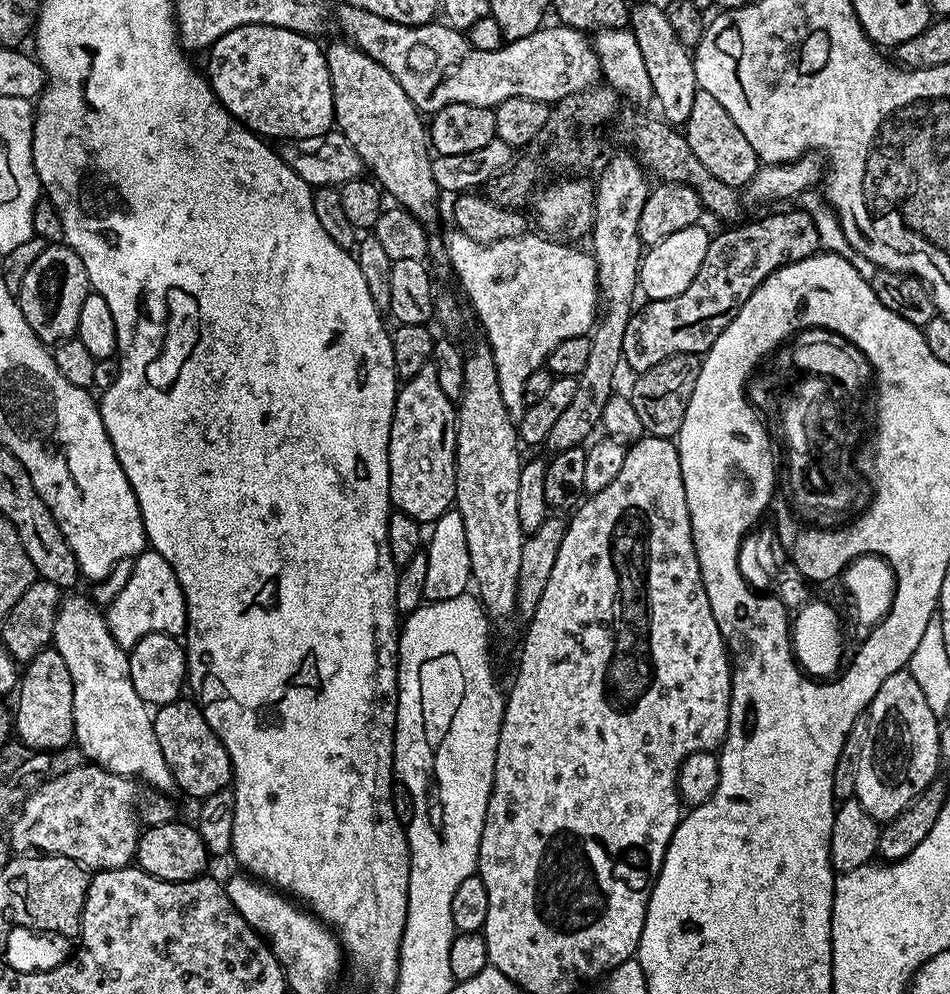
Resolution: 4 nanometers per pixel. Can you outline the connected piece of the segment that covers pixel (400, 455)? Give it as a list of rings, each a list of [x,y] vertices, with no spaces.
[[[434,363],[422,366],[422,370],[414,374],[414,378],[405,380],[399,385],[388,439],[391,507],[402,514],[410,514],[410,518],[419,520],[424,526],[431,525],[456,503],[457,415],[457,405],[441,389]]]

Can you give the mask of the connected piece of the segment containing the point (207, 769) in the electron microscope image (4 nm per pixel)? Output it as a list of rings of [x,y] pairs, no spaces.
[[[187,699],[159,705],[152,717],[152,725],[158,746],[162,746],[162,758],[166,758],[166,766],[170,766],[176,788],[199,802],[210,794],[225,791],[231,785],[232,763],[218,734],[210,730],[210,722],[206,722],[199,704]]]

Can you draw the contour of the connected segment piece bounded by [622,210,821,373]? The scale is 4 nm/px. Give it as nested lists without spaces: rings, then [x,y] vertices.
[[[772,212],[761,220],[752,220],[749,224],[737,223],[728,226],[725,232],[720,232],[711,237],[706,250],[706,258],[702,258],[702,266],[698,266],[698,274],[694,274],[694,282],[682,290],[674,298],[661,300],[648,300],[645,308],[633,311],[630,322],[626,326],[626,334],[622,338],[622,354],[626,362],[638,373],[658,366],[666,358],[674,354],[704,354],[714,346],[718,334],[726,330],[734,322],[738,310],[746,306],[746,298],[770,278],[782,266],[802,262],[802,258],[810,258],[821,251],[818,238],[818,226],[814,226],[814,218],[808,212]]]

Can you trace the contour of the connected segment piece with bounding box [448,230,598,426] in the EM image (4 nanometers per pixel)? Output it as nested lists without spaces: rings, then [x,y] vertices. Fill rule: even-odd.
[[[452,230],[452,233],[448,236],[448,260],[452,263],[453,270],[460,278],[460,284],[464,287],[464,292],[468,295],[468,300],[472,303],[472,308],[476,311],[476,316],[480,319],[485,334],[488,335],[486,343],[494,354],[494,366],[498,370],[498,388],[502,390],[502,400],[506,402],[506,410],[510,414],[512,423],[517,426],[522,422],[522,414],[526,407],[524,402],[526,398],[526,378],[530,378],[530,374],[534,374],[534,370],[545,367],[550,350],[554,350],[554,346],[558,346],[558,342],[566,342],[566,338],[588,336],[598,319],[596,259],[592,256],[591,251],[579,252],[576,248],[567,248],[564,245],[567,243],[561,242],[559,239],[549,238],[543,234],[535,235],[525,234],[514,238],[502,238],[498,242],[490,242],[489,244],[474,242],[474,238],[466,238],[466,234],[462,234],[458,230]]]

